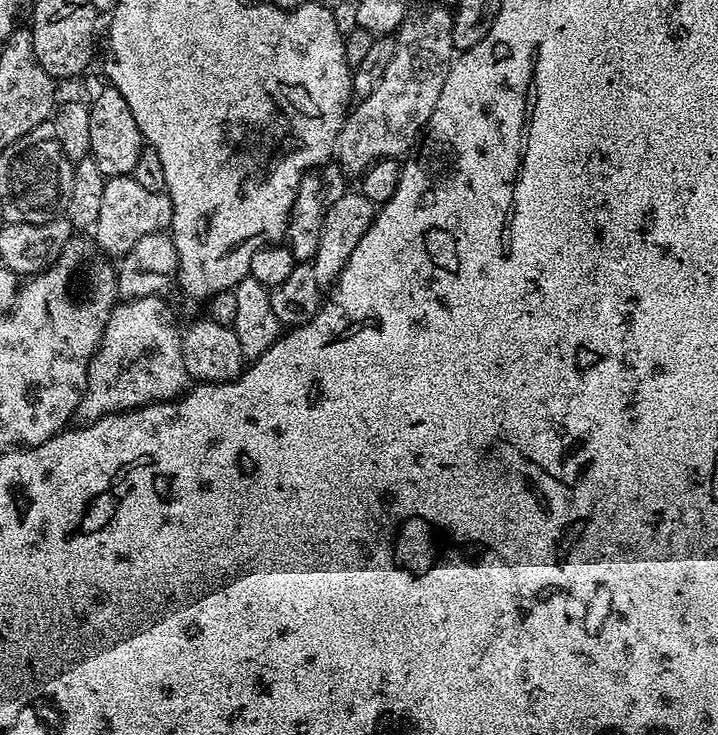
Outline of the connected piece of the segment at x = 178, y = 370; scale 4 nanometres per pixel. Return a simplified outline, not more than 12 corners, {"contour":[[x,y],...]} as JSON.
{"contour":[[160,296],[117,303],[81,421],[188,391]]}

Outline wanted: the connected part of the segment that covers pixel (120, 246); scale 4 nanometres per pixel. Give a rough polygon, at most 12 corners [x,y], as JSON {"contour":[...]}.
{"contour":[[109,176],[94,243],[119,258],[172,223],[167,191]]}

